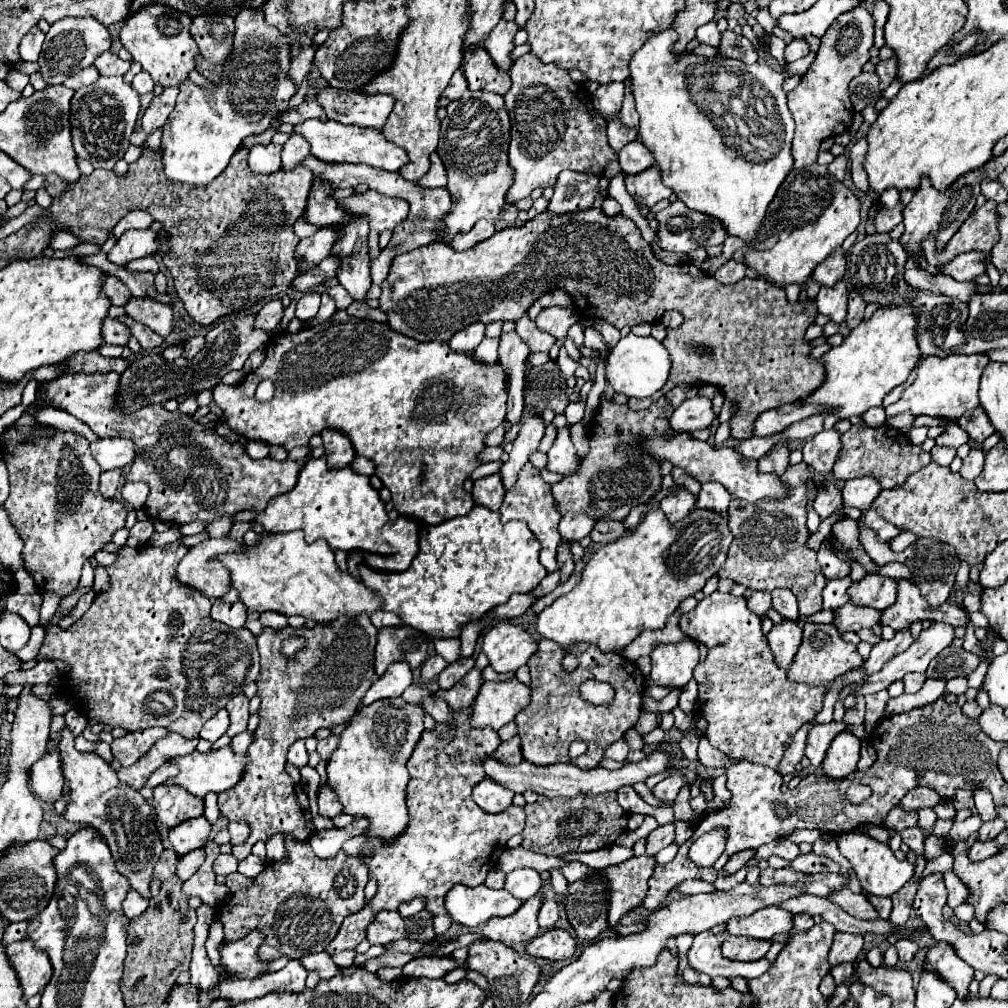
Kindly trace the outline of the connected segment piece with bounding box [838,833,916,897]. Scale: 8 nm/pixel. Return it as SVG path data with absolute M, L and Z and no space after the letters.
M846 833L838 837L838 849L840 853L854 865L856 877L862 885L864 893L870 895L878 895L878 897L890 897L892 893L896 893L898 889L904 887L904 883L908 883L914 875L916 865L910 861L898 861L892 853L892 849L886 843L878 843L874 839L870 839L866 833Z

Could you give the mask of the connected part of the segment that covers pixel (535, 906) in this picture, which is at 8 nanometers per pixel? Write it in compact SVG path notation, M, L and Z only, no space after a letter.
M538 893L532 899L524 901L514 915L502 919L500 917L490 919L482 929L484 939L502 941L508 947L534 939L538 935L538 911L542 901L544 897Z

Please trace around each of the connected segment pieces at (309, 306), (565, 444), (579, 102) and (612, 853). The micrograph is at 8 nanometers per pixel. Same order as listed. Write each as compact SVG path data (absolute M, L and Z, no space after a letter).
M308 291L302 295L302 299L296 305L296 317L300 321L310 321L320 309L320 293L318 291Z
M560 427L556 441L552 445L552 449L548 451L548 463L546 469L548 471L556 471L562 475L572 475L578 469L578 459L576 459L576 449L574 443L568 435L568 427Z
M528 53L514 61L510 77L512 89L504 99L512 121L508 163L514 171L514 181L508 189L506 205L528 197L536 187L554 187L558 173L564 169L586 171L592 165L606 167L608 161L616 159L616 151L606 141L606 119L596 115L590 93L584 85L574 83L566 69L542 63Z
M619 845L604 847L597 851L586 853L569 853L561 856L566 862L578 860L581 863L596 869L606 868L609 865L622 863L633 856L633 849Z

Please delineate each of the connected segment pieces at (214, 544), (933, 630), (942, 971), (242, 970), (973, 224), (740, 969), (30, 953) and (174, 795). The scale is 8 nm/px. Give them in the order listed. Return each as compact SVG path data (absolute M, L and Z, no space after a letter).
M230 537L208 539L200 545L194 545L178 565L178 579L206 593L210 599L222 599L232 589L232 583L228 569L222 567L218 555L242 551L242 541L234 541Z
M932 623L928 629L920 633L920 637L908 647L908 651L902 651L896 655L896 659L888 661L876 675L868 675L860 683L860 689L852 691L852 695L868 695L874 691L888 689L890 683L902 679L906 673L920 671L924 673L928 669L928 663L950 643L954 641L954 627L948 623Z
M936 943L926 955L926 969L936 971L956 991L958 999L968 999L968 985L974 979L974 969L964 963L948 943Z
M252 931L240 941L220 945L222 967L228 971L230 979L256 979L264 975L268 963L258 959L258 945L262 941L264 935L260 931Z
M986 201L982 207L972 211L972 215L962 223L962 227L954 233L954 237L946 243L944 249L938 249L934 239L924 239L922 251L930 265L940 265L952 261L956 255L966 251L990 253L996 241L998 241L996 203Z
M704 931L704 935L694 937L694 943L688 951L688 961L696 971L706 973L710 977L716 977L716 975L736 977L738 975L738 977L744 977L748 981L766 973L774 963L768 959L750 961L750 963L724 959L720 953L720 941L712 931Z
M22 939L10 943L6 953L18 973L20 985L24 987L24 999L28 1001L32 995L42 993L52 977L52 963L44 951L36 949L32 939Z
M158 785L154 789L154 809L166 827L176 827L188 819L200 817L204 813L204 801L180 791L180 787Z

